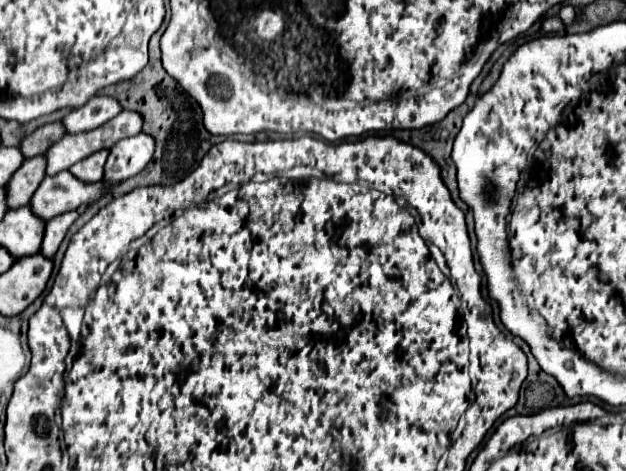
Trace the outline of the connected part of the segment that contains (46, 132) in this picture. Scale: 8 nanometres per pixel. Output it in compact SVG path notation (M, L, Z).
M50 123L40 129L36 129L32 135L24 137L20 143L20 153L24 159L32 159L36 155L44 155L58 139L64 137L62 123Z

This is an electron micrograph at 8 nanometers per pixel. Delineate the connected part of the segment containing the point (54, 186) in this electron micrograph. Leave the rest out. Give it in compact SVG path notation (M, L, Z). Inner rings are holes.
M62 171L52 179L44 177L40 187L32 195L30 209L42 221L50 221L96 199L100 199L100 183L80 183L68 171Z

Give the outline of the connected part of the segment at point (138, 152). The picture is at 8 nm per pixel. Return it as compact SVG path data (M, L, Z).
M144 133L116 143L104 165L104 177L102 177L104 187L114 187L140 173L152 159L152 151L154 151L152 137Z

